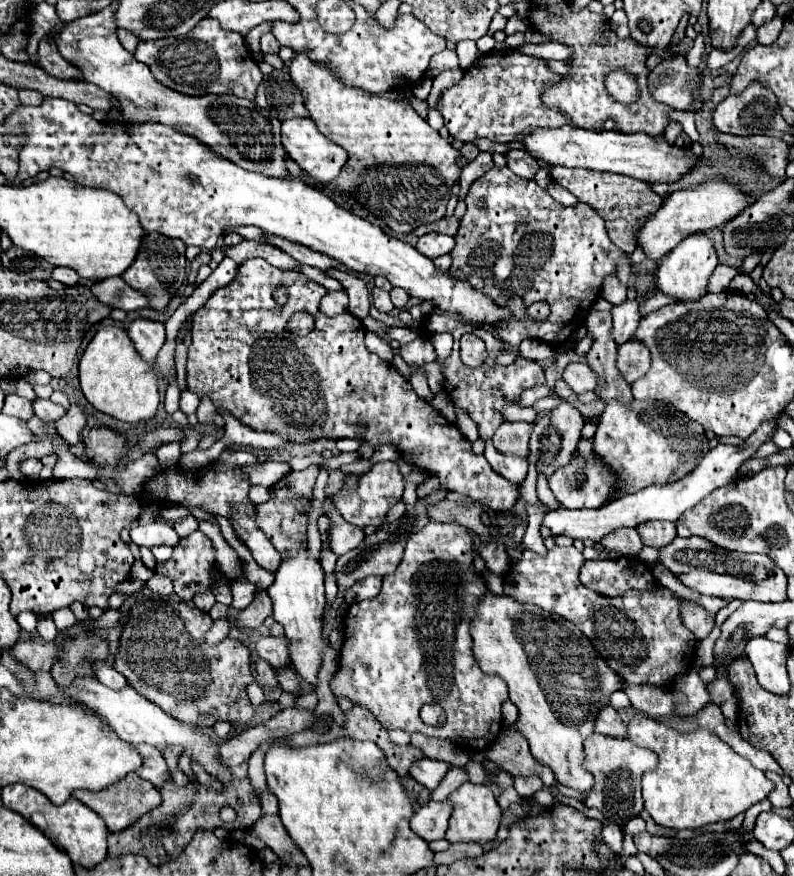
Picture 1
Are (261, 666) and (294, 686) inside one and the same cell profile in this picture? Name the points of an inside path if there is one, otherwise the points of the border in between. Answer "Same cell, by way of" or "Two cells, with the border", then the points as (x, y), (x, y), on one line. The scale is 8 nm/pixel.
Two cells, with the border (275, 670), (275, 674), (279, 683), (278, 689)

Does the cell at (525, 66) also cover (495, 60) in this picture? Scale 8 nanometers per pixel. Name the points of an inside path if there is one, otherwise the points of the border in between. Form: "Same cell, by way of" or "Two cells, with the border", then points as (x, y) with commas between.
Same cell, by way of (511, 58)

